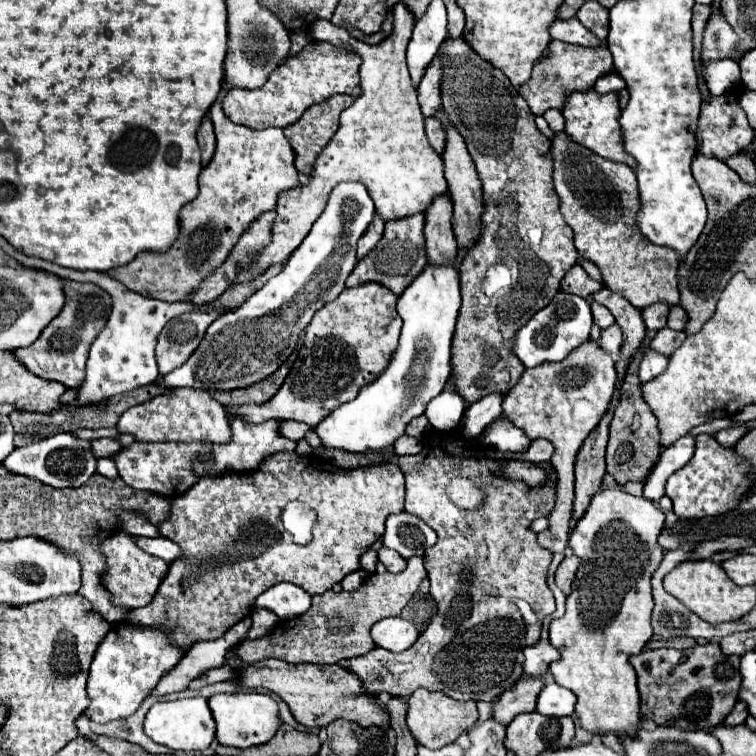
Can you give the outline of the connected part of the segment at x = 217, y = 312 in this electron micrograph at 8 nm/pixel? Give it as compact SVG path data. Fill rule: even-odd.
M196 309L196 311L186 311L176 319L168 321L160 333L156 347L160 375L166 375L178 369L182 363L186 363L186 359L200 345L210 323L216 321L222 313L224 309L208 309L208 311Z

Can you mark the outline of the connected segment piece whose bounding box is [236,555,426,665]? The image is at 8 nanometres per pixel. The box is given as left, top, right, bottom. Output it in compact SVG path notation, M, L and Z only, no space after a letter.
M410 557L408 567L402 573L372 573L364 585L358 591L326 591L324 595L312 597L312 607L296 617L282 621L280 627L276 627L270 635L244 641L238 647L238 657L244 661L244 665L252 665L256 661L276 657L288 663L340 663L344 659L366 655L370 649L374 649L370 627L384 619L384 617L396 617L406 607L406 603L416 593L418 585L426 577L426 569L422 563L422 557Z

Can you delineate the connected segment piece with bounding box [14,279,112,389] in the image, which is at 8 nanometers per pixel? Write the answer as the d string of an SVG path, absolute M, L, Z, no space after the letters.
M64 279L64 283L66 305L62 313L42 331L42 335L30 347L16 349L14 357L36 377L42 377L46 381L58 381L70 389L76 389L84 381L88 349L108 321L112 299L104 289L94 283L76 283L68 279Z

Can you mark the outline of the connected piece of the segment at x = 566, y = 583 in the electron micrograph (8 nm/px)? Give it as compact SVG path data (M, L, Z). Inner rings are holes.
M572 555L572 557L566 557L566 559L558 565L558 569L556 569L556 575L554 575L554 577L556 577L556 585L562 589L564 595L570 593L570 585L572 585L572 579L574 579L574 575L576 575L578 565L580 565L580 559L578 559L576 555Z

